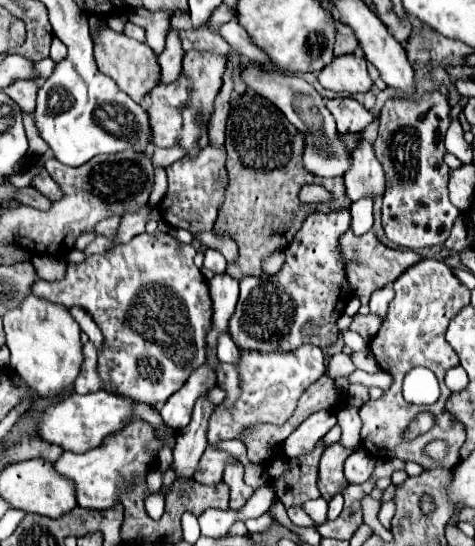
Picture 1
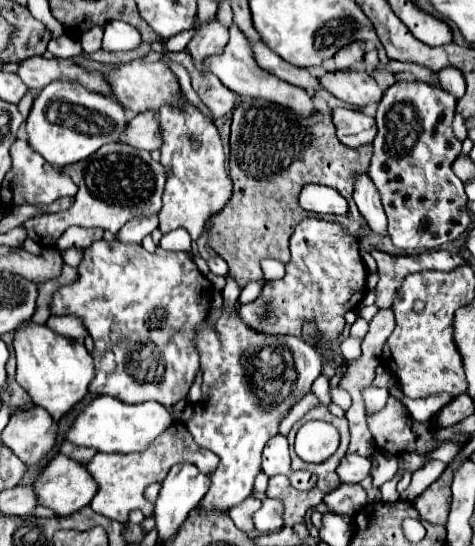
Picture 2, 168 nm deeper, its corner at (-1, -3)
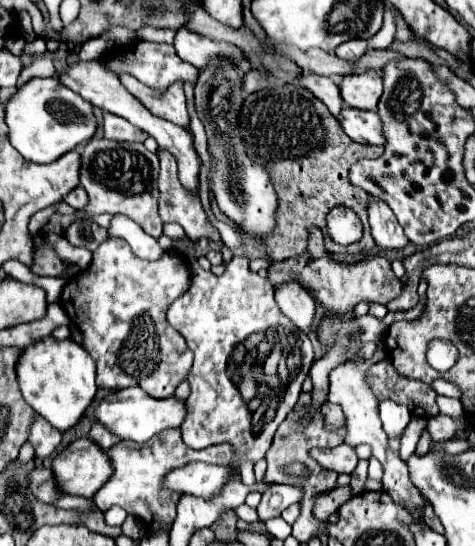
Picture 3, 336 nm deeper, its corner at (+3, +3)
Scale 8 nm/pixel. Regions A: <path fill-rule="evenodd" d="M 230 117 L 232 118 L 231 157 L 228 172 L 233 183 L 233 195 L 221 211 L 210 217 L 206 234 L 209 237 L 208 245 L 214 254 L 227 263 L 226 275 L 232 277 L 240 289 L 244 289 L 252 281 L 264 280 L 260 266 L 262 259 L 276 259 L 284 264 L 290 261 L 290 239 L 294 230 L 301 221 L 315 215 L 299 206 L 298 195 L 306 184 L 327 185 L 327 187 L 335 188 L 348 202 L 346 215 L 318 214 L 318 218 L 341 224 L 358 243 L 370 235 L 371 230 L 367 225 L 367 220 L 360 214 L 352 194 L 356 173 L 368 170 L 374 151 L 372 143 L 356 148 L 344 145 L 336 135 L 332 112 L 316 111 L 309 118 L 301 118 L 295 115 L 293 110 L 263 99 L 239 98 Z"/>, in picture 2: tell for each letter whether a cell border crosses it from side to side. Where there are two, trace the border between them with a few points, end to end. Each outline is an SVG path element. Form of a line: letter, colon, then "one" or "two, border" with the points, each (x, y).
A: one

